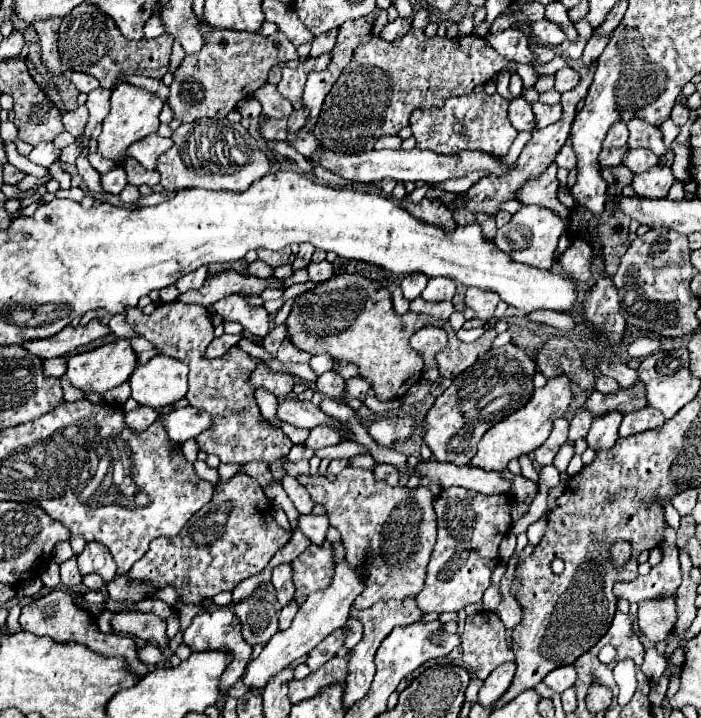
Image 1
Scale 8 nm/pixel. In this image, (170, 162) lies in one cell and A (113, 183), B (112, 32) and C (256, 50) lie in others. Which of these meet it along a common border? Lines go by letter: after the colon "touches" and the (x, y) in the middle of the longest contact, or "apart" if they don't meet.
A: apart
B: apart
C: touches (203, 118)

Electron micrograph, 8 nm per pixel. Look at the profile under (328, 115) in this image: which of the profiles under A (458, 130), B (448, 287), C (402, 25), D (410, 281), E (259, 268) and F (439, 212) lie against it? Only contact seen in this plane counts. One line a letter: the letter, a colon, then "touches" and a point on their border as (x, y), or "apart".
A: touches (439, 106)
B: apart
C: touches (394, 38)
D: apart
E: apart
F: apart

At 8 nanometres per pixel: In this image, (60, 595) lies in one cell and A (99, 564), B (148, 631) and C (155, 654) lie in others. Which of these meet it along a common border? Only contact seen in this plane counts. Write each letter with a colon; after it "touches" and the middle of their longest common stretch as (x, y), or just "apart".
A: apart
B: touches (122, 634)
C: touches (140, 660)

